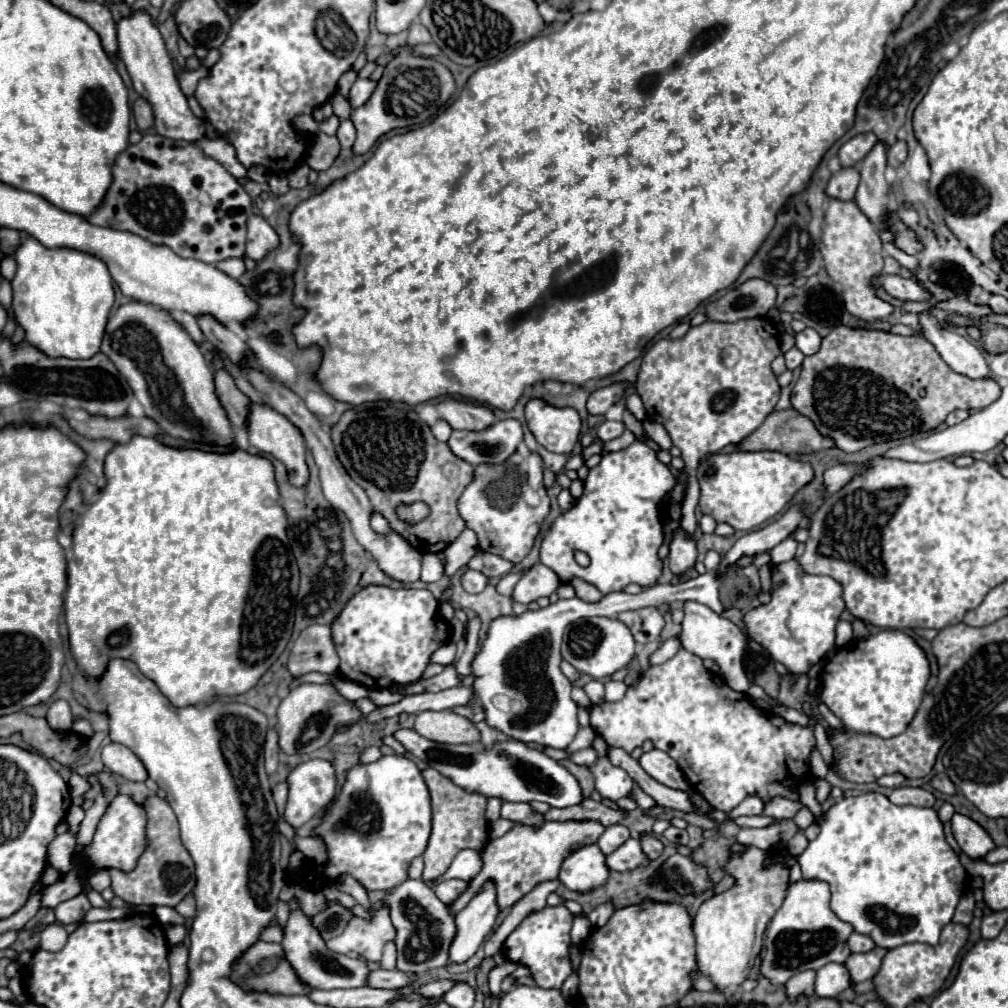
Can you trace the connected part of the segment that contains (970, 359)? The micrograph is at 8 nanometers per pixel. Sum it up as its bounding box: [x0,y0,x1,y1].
[921,314,991,378]

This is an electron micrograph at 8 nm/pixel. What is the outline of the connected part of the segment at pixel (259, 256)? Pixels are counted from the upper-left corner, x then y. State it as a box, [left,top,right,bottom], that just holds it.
[245,216,279,262]

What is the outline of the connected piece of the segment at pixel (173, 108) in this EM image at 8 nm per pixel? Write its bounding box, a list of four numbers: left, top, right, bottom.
[117,10,205,142]

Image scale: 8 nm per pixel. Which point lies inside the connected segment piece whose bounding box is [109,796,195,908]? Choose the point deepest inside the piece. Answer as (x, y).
(165, 874)

